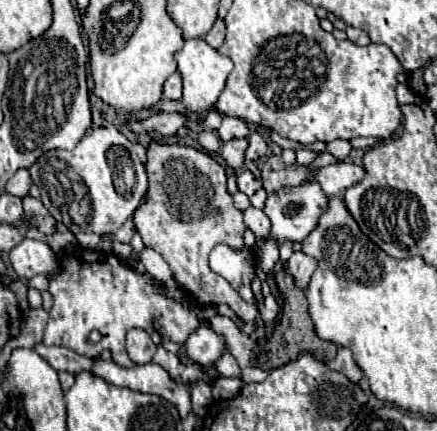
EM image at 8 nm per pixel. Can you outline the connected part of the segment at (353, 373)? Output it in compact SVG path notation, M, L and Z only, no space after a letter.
M340 347L338 349L338 353L336 353L336 357L328 363L328 367L330 369L334 369L334 371L340 371L340 373L344 373L350 381L360 381L362 379L362 369L358 367L358 363L354 361L354 357L352 357L352 351L350 349L346 349L346 347Z

